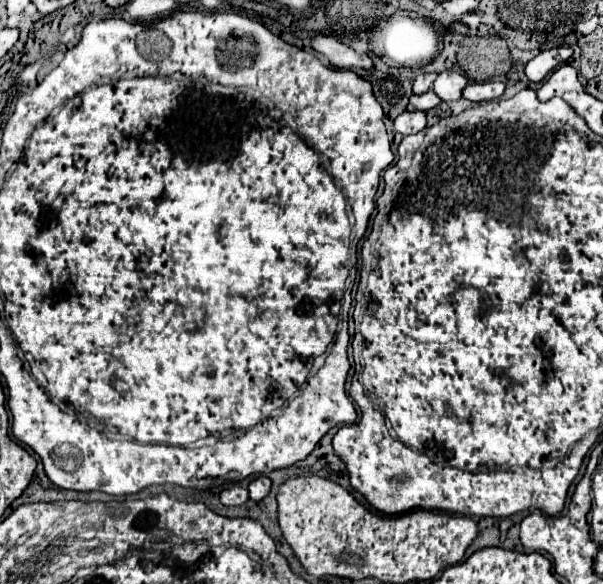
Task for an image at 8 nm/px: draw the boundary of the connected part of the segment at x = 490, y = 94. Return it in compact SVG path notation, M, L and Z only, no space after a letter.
M470 82L464 88L464 98L472 102L486 102L486 100L500 98L504 90L506 90L504 82Z

